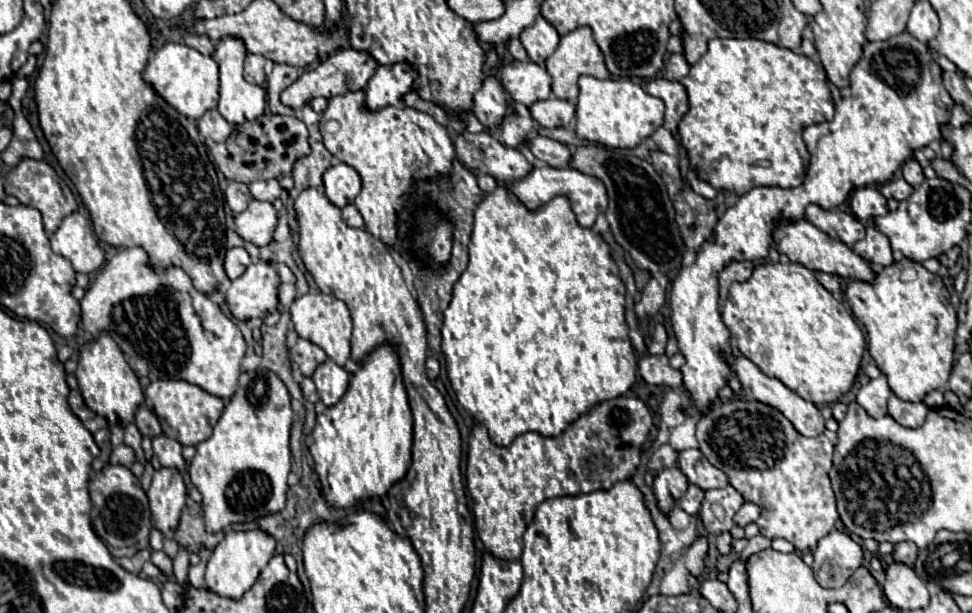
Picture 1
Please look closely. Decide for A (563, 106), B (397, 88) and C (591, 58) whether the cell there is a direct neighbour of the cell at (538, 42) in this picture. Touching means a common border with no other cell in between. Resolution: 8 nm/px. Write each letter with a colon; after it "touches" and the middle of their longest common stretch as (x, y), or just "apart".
A: apart
B: apart
C: touches (553, 51)

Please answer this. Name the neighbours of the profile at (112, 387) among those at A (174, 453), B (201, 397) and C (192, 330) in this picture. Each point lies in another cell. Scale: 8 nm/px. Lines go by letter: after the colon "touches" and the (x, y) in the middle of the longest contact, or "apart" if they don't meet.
A: apart
B: touches (143, 396)
C: touches (112, 339)

